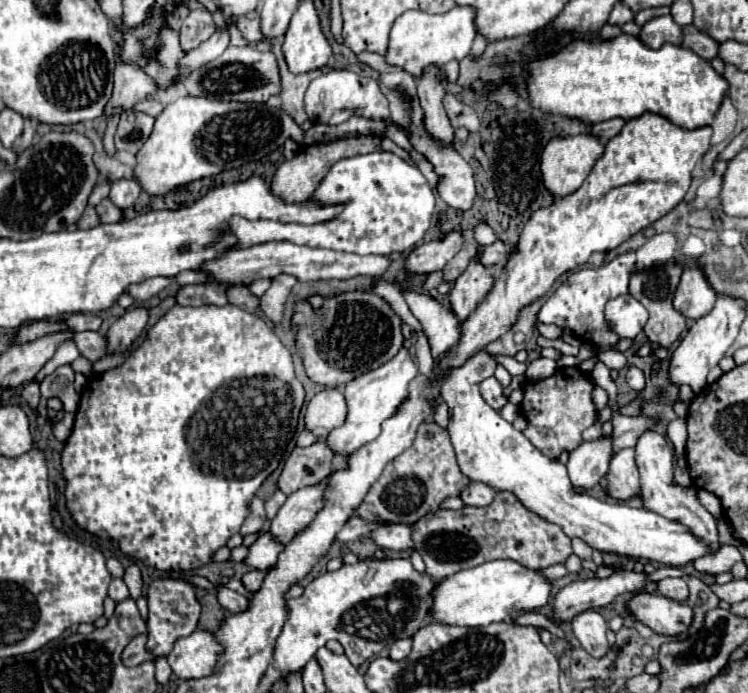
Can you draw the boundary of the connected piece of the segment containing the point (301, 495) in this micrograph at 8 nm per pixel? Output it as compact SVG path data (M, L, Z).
M328 477L320 485L312 485L312 489L300 489L286 499L270 523L268 533L274 537L274 541L288 543L300 529L304 529L304 525L312 523L312 517L316 517L324 503L326 483Z

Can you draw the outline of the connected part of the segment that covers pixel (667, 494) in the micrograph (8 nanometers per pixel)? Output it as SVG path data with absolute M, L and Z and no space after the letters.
M644 431L638 439L638 447L634 447L634 451L638 453L638 471L640 474L640 494L644 499L644 507L660 513L668 519L676 519L684 525L688 525L692 529L692 533L696 533L698 537L704 537L706 541L712 541L712 545L716 545L718 549L718 531L716 531L716 519L702 507L702 503L698 501L696 493L692 487L684 489L674 485L674 453L672 447L668 447L666 437L662 437L656 431Z

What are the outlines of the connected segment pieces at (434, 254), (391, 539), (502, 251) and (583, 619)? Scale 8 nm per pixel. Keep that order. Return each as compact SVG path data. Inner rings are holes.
M454 229L444 239L434 239L430 243L418 245L404 263L406 273L412 275L430 275L440 271L462 247L462 231Z
M386 525L370 533L372 541L380 549L390 549L390 551L404 551L414 547L412 545L412 531L408 525Z
M494 241L488 247L480 247L476 253L480 257L480 263L486 265L486 267L494 265L494 263L506 263L508 257L510 257L510 253L508 253L508 249L502 241Z
M584 611L572 619L572 631L578 643L596 659L604 657L608 651L606 639L606 619L598 611Z

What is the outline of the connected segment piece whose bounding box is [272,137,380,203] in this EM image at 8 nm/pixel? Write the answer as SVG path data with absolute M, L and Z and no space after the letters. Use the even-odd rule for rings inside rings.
M348 137L348 139L340 139L340 141L332 141L332 143L324 143L324 145L310 145L304 147L294 159L284 161L278 171L272 177L272 193L276 197L280 197L284 203L296 203L296 201L306 201L316 185L324 179L324 175L328 173L328 169L344 159L344 157L352 157L352 155L360 155L360 153L370 153L380 145L378 137Z

